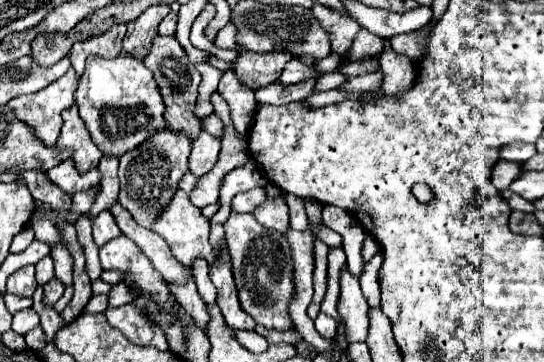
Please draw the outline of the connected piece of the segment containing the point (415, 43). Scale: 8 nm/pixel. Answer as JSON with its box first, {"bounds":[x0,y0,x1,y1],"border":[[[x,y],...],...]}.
{"bounds":[390,26,432,62],"border":[[[426,26],[418,32],[408,32],[408,34],[398,34],[390,40],[392,50],[398,54],[408,56],[412,62],[416,62],[418,58],[422,58],[424,54],[424,44],[426,44],[426,36],[432,30],[432,26]]]}

